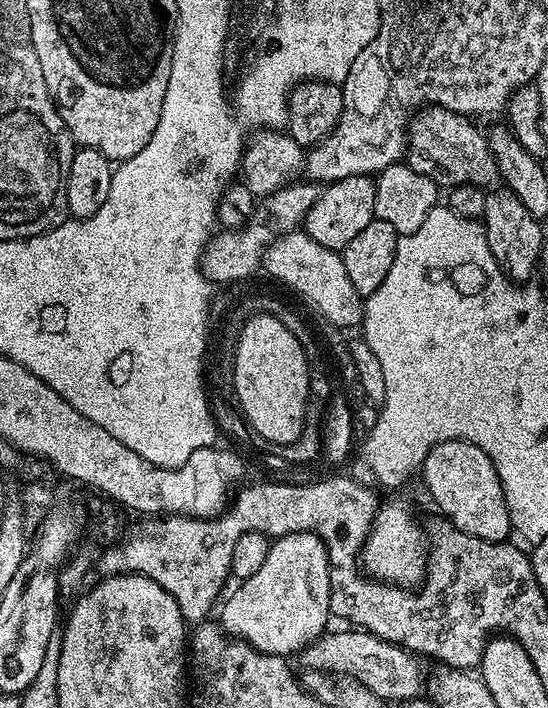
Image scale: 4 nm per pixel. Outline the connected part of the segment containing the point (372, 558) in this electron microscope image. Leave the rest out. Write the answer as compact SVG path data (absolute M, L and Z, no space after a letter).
M392 500L389 504L379 505L358 560L371 579L381 582L416 586L428 575L428 536L420 529L420 524L406 501Z

